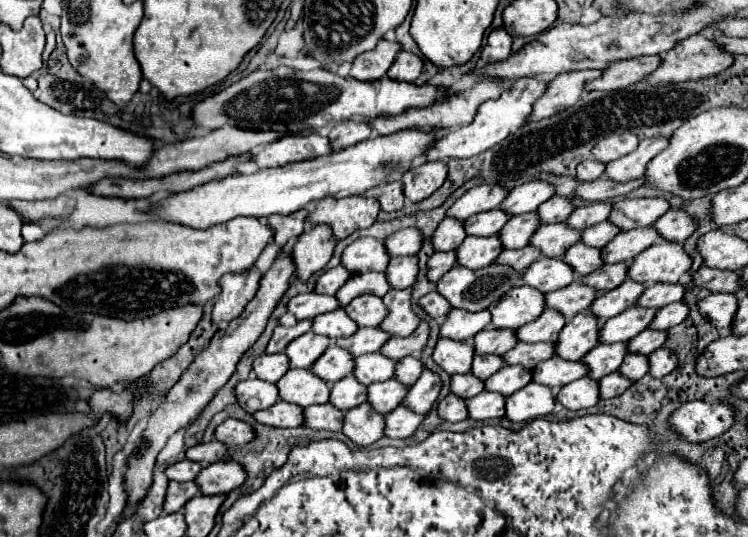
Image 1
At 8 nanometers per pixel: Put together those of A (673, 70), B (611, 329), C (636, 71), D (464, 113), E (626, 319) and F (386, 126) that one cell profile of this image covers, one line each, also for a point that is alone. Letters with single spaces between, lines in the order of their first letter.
A
B E
C
D F

